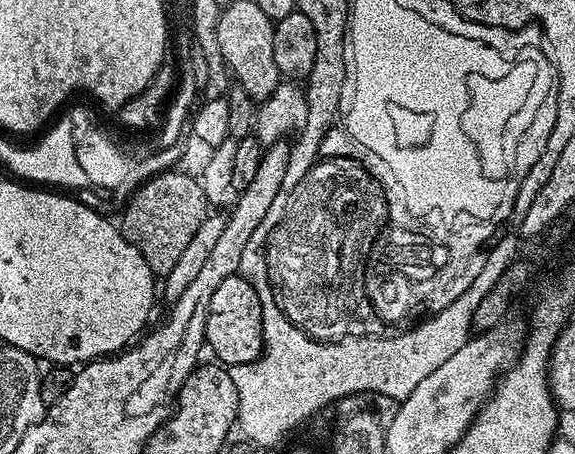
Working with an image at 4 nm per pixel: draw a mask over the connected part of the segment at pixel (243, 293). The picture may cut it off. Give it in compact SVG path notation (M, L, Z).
M238 273L221 280L209 296L203 318L205 346L220 358L216 359L224 367L252 362L263 353L263 308L261 296L252 288L250 281Z

